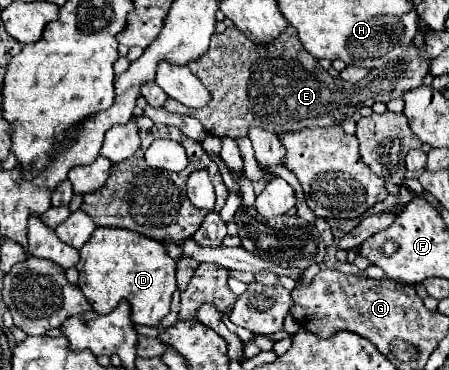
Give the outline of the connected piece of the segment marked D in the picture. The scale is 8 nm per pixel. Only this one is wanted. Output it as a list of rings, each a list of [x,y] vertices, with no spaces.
[[[97,227],[91,235],[91,239],[81,249],[81,261],[77,263],[79,271],[79,289],[87,297],[87,301],[93,305],[97,313],[111,313],[121,299],[127,299],[131,303],[131,319],[137,325],[159,325],[159,321],[169,313],[171,307],[171,295],[177,289],[175,285],[175,261],[167,255],[167,249],[161,241],[155,241],[151,237],[133,233],[129,229],[119,227]]]

